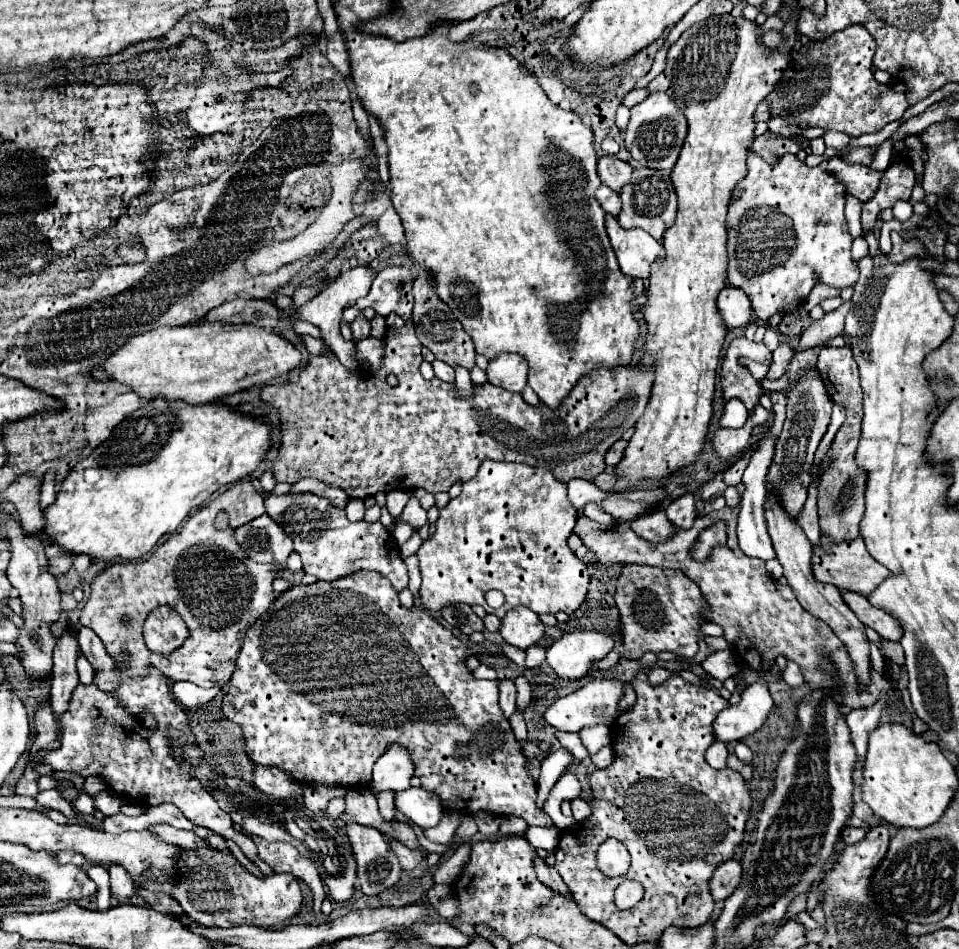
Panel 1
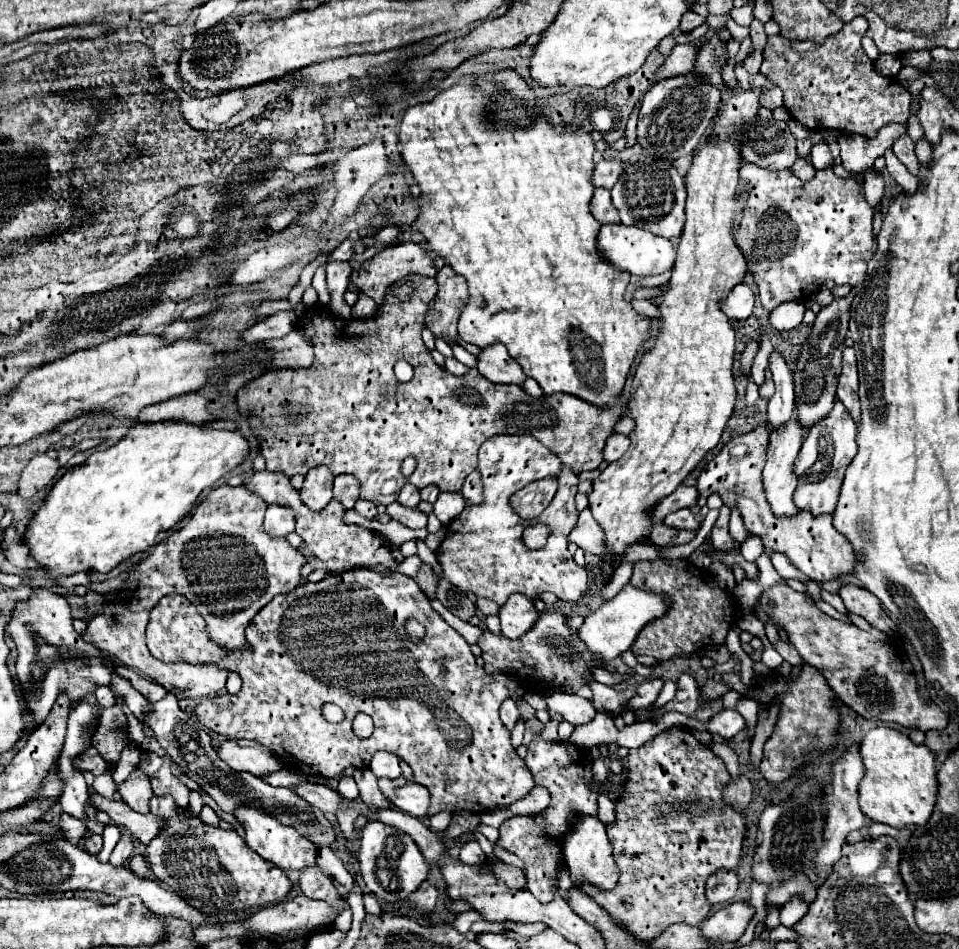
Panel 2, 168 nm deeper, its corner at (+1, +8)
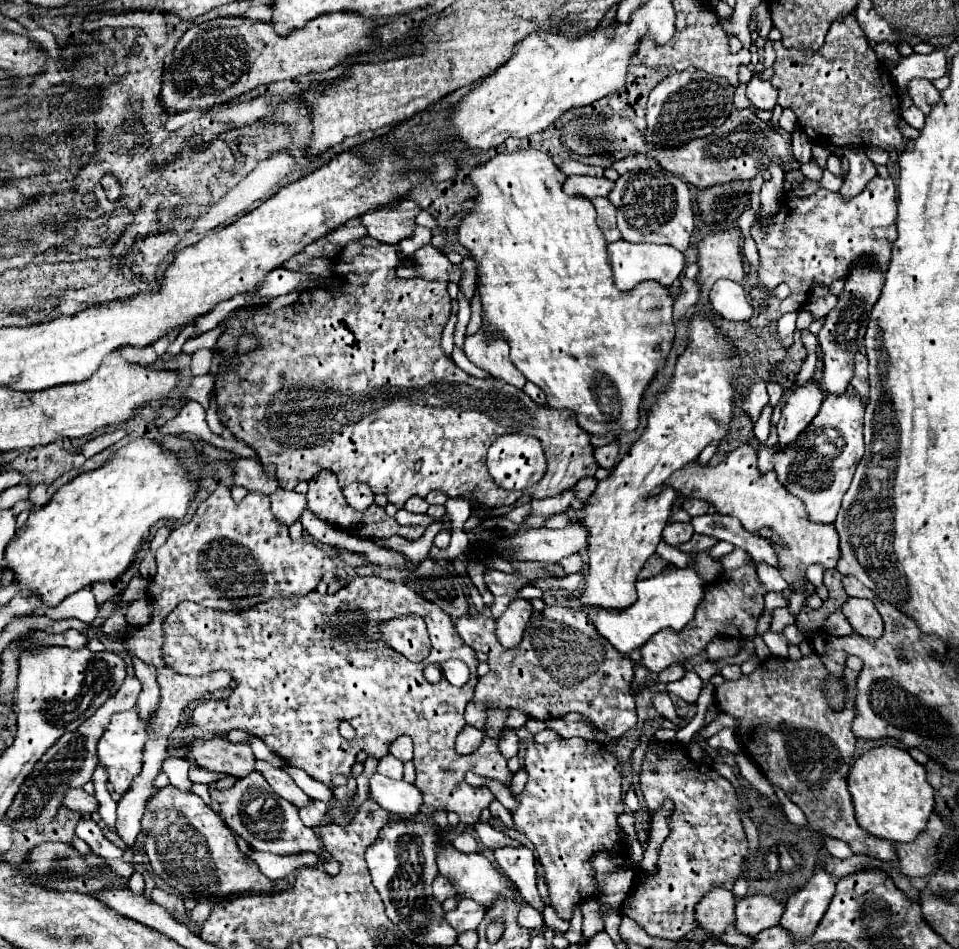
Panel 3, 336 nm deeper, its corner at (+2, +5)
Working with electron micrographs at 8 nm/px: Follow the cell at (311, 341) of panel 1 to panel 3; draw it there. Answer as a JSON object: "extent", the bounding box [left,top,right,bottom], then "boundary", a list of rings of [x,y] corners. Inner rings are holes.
{"extent":[206,396,223,436],"boundary":[[[215,396],[211,397],[210,406],[206,410],[206,420],[210,430],[213,430],[217,436],[221,436],[221,432],[223,432],[223,424],[219,422]]]}

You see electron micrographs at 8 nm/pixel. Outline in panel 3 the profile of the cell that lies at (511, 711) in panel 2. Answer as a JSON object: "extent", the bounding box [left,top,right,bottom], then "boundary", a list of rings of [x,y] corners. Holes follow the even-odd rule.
{"extent":[499,730,519,760],"boundary":[[[507,730],[507,732],[501,736],[501,740],[499,740],[499,750],[501,750],[501,754],[503,754],[507,760],[513,758],[513,756],[517,756],[517,752],[519,752],[519,738],[517,738],[515,730]]]}

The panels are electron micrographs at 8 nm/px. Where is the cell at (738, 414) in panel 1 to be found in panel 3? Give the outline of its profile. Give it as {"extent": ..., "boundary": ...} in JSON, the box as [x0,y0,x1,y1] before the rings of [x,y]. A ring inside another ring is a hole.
{"extent":[741,382,769,422],"boundary":[[[755,382],[755,384],[747,390],[747,394],[743,396],[743,402],[745,402],[745,404],[741,404],[741,410],[743,410],[753,422],[757,422],[759,416],[761,416],[761,412],[763,412],[763,408],[769,404],[769,394],[767,394],[767,388],[765,388],[765,382]]]}

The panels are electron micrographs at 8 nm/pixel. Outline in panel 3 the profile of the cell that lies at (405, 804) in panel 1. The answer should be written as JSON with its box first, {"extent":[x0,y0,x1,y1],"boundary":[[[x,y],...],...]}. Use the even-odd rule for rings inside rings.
{"extent":[369,772,423,816],"boundary":[[[377,772],[369,778],[369,794],[383,810],[393,814],[413,816],[423,804],[421,792],[413,784],[405,780],[391,780]]]}

